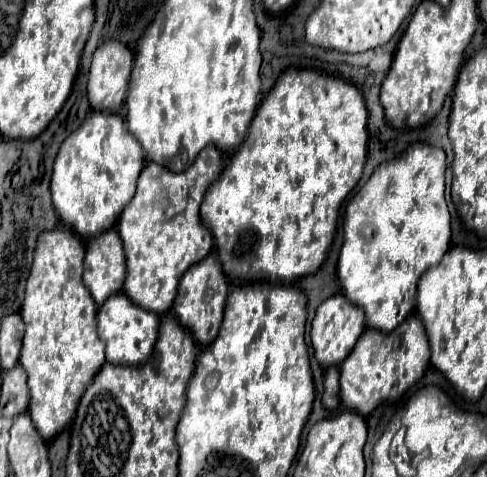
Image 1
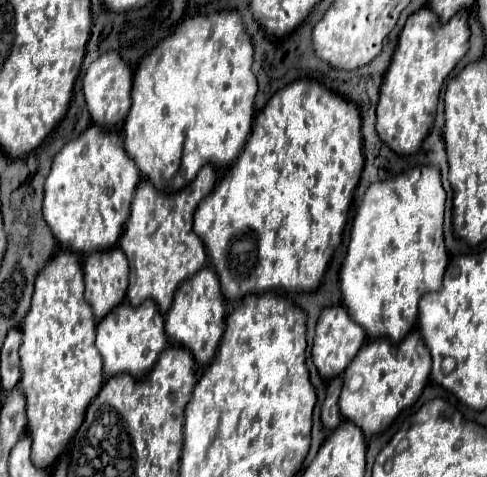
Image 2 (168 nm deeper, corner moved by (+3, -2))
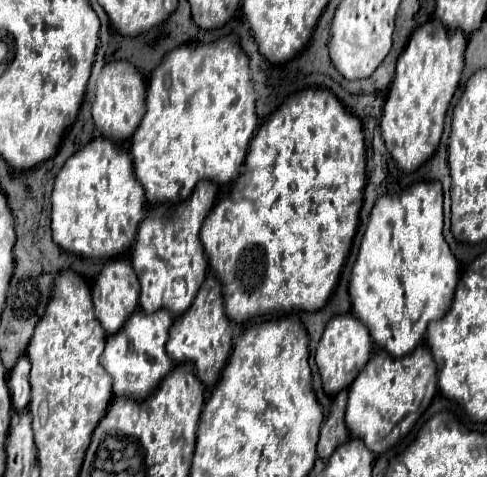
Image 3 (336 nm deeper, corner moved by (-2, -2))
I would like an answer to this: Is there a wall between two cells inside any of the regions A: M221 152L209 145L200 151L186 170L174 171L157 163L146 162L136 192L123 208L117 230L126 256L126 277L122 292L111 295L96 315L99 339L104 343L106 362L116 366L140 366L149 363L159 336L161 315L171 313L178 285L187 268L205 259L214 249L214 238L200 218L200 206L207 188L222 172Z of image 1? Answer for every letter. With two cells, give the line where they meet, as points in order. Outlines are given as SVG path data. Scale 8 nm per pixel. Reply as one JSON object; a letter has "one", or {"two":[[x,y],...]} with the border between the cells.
{"A":{"two":[[122,292],[136,305],[144,309],[154,310],[160,315]]}}

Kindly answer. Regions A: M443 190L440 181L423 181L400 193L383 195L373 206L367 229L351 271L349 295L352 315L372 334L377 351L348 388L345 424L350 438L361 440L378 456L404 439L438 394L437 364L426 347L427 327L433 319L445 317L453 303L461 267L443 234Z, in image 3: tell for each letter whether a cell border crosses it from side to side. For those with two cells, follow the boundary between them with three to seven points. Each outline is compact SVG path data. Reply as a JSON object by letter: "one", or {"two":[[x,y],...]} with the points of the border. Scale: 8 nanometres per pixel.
{"A":{"two":[[424,343],[420,343],[413,350],[402,356],[395,356],[381,349],[377,350]]}}

